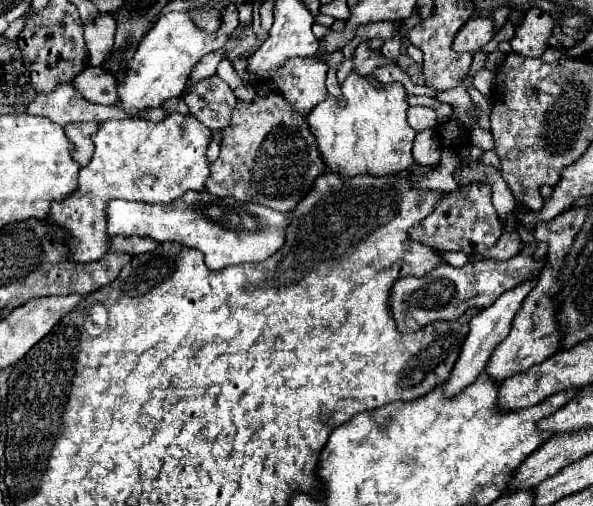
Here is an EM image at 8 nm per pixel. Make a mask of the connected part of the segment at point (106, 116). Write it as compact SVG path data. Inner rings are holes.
M60 82L52 92L40 92L28 106L30 114L50 116L56 124L66 126L68 122L104 122L110 119L122 119L126 113L114 106L96 106L84 100L74 82Z

